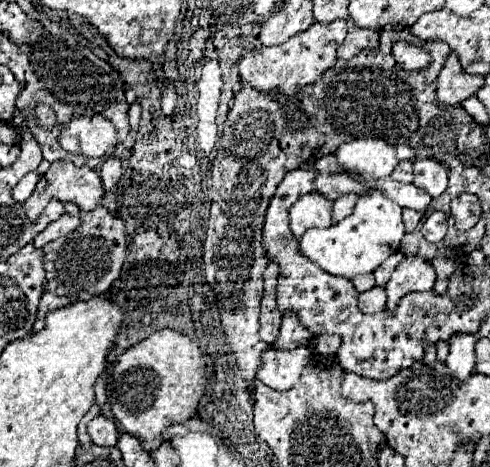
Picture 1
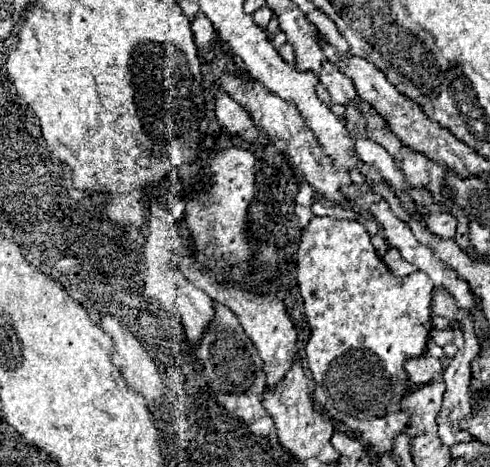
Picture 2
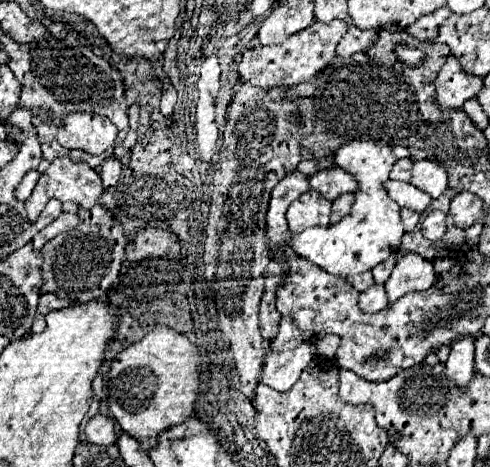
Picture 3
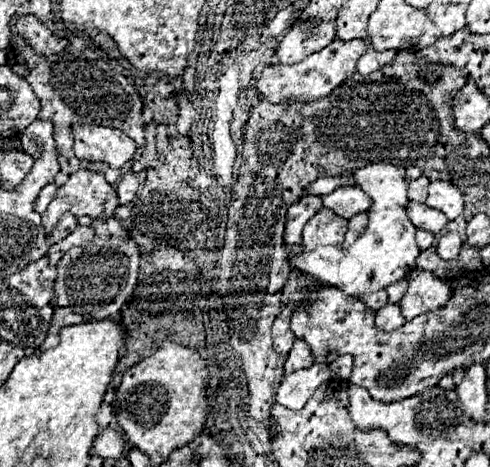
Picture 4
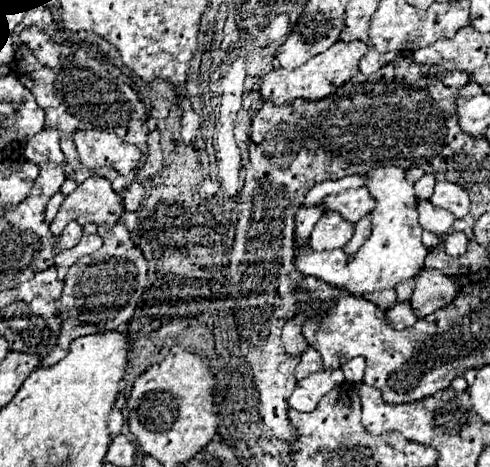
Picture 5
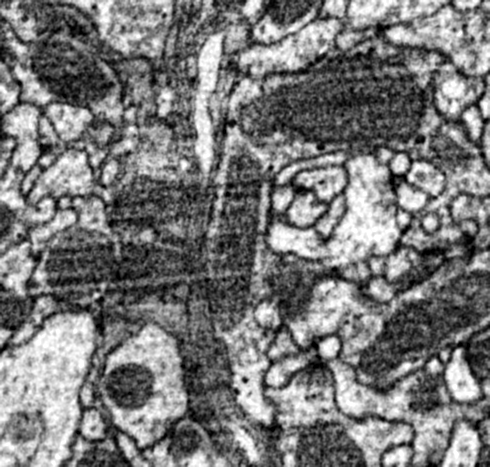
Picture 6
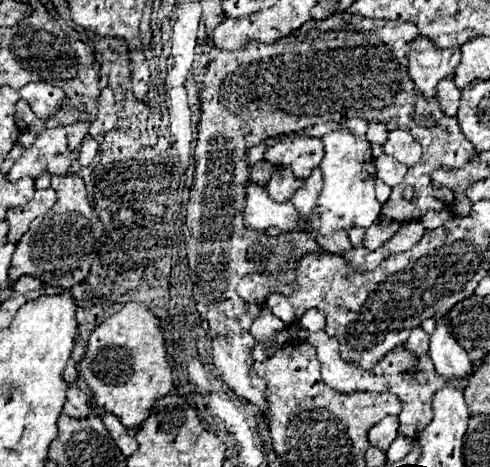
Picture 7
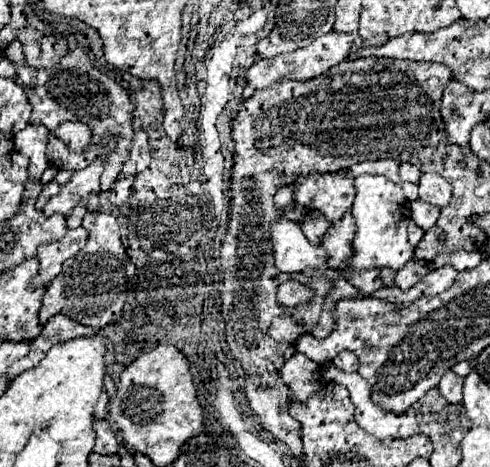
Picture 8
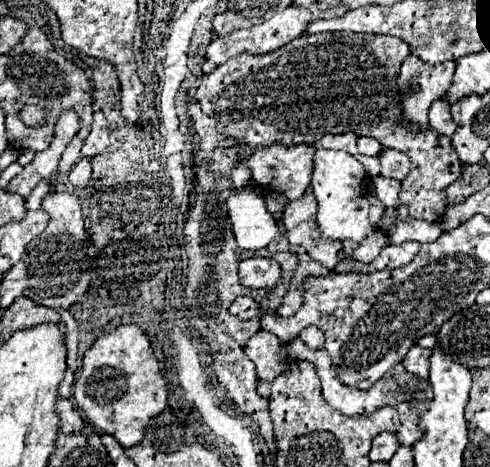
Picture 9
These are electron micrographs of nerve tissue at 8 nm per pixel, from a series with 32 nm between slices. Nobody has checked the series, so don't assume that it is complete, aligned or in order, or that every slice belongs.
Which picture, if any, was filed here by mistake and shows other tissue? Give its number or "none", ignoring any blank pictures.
2

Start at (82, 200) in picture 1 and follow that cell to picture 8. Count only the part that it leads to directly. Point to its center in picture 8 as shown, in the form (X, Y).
(83, 188)

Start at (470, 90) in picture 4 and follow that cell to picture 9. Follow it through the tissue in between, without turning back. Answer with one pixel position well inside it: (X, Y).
(420, 85)

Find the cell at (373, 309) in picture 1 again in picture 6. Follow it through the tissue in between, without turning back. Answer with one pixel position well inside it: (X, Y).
(379, 290)

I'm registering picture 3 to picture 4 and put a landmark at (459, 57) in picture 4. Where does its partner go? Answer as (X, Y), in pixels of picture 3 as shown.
(439, 35)

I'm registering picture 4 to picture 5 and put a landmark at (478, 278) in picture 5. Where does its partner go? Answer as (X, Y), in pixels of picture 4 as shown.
(469, 279)

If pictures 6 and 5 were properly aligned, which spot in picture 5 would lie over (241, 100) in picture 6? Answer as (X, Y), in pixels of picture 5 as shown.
(264, 123)

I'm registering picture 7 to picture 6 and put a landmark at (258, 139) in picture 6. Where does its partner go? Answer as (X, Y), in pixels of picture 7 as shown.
(236, 115)

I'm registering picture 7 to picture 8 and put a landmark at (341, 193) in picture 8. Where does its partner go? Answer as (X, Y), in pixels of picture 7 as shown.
(307, 151)

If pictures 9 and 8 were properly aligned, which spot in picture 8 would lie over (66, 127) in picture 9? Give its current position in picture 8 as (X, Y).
(106, 146)

